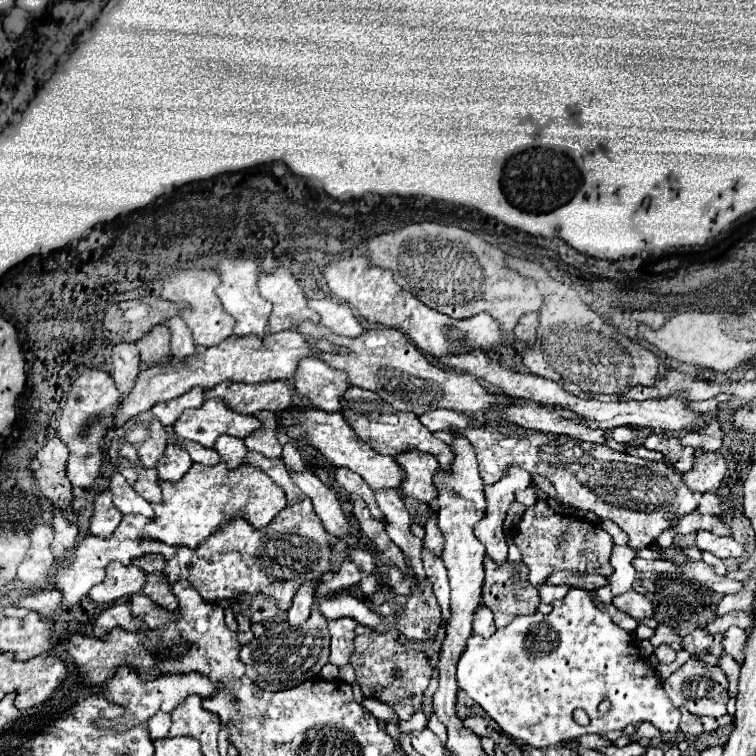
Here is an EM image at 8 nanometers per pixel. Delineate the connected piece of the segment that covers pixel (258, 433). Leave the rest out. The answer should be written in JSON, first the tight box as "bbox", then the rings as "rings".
{"bbox":[244,412,282,458],"rings":[[[258,412],[256,418],[262,420],[262,430],[254,430],[248,438],[244,438],[244,444],[248,450],[256,450],[268,458],[280,458],[282,456],[282,444],[278,442],[276,434],[276,414],[274,412]]]}

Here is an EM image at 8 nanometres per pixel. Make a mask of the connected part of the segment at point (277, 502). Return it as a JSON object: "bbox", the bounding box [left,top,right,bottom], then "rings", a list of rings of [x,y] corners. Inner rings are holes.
{"bbox":[140,462,284,548],"rings":[[[224,462],[216,466],[192,464],[192,468],[178,482],[160,480],[162,502],[152,504],[154,518],[146,524],[140,538],[158,540],[168,546],[188,546],[196,548],[208,536],[222,528],[222,522],[232,518],[244,518],[256,528],[268,526],[272,518],[284,508],[284,492],[258,468],[240,466],[228,470]]]}

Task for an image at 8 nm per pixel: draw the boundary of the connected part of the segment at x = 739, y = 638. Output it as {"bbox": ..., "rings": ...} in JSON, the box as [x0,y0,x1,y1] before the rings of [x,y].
{"bbox":[724,628,748,664],"rings":[[[730,628],[726,634],[724,634],[724,652],[730,654],[738,664],[744,662],[744,646],[746,646],[746,640],[748,640],[748,632],[746,630],[740,630],[740,628]]]}

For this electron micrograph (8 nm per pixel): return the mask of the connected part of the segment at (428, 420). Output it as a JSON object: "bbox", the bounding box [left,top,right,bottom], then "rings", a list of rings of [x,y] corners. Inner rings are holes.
{"bbox":[418,410,472,432],"rings":[[[428,410],[424,412],[422,416],[418,416],[418,420],[430,430],[430,432],[438,432],[438,430],[452,430],[452,428],[468,428],[472,426],[472,422],[462,416],[462,414],[456,414],[452,410]]]}

